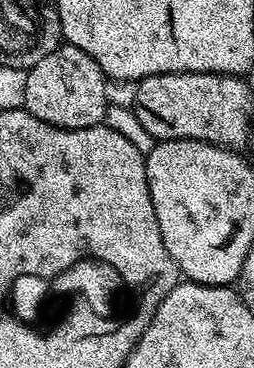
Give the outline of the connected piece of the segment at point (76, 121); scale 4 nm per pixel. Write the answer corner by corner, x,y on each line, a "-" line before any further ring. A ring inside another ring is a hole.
62,43
25,72
23,108
39,120
56,127
82,129
99,126
108,107
108,79
88,53

